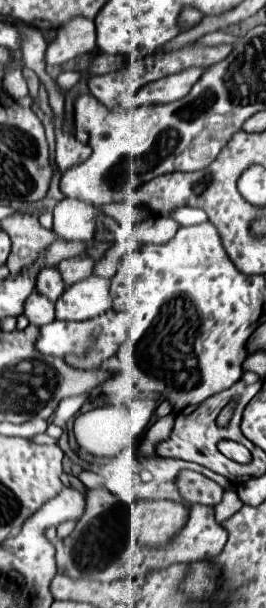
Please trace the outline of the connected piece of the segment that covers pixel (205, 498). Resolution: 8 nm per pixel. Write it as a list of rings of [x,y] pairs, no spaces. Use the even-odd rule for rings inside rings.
[[[183,470],[177,476],[177,488],[179,488],[181,496],[185,496],[185,500],[205,504],[205,506],[217,506],[225,492],[213,480],[205,478],[203,474],[191,472],[191,470]]]

